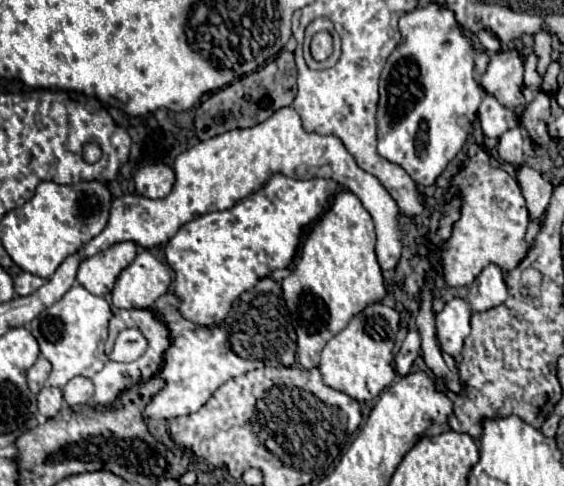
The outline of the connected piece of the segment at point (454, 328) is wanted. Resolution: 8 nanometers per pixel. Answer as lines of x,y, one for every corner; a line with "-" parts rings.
452,299
436,315
438,343
444,353
452,355
456,363
462,361
462,343
470,333
470,305
464,299

